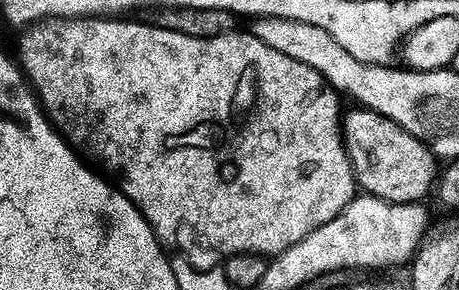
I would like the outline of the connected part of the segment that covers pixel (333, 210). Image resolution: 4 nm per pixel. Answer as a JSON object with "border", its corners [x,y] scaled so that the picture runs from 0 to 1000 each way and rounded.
{"border":[[[122,59],[115,66],[78,72],[65,83],[65,90],[44,117],[52,121],[41,134],[37,217],[57,262],[68,310],[76,317],[76,338],[83,341],[85,366],[94,376],[94,393],[111,414],[113,438],[135,462],[137,476],[146,483],[148,497],[153,497],[166,524],[179,528],[192,552],[209,548],[211,559],[224,562],[227,583],[222,579],[222,586],[231,593],[235,607],[253,603],[253,610],[259,614],[259,621],[255,621],[259,655],[268,662],[272,679],[281,679],[281,693],[290,693],[290,707],[316,748],[316,762],[325,762],[325,776],[336,790],[340,817],[346,821],[357,855],[370,859],[375,869],[399,883],[418,917],[431,928],[475,924],[481,900],[492,897],[497,883],[505,879],[542,876],[597,886],[636,852],[638,841],[656,831],[656,824],[673,803],[682,803],[682,797],[699,776],[725,762],[725,748],[734,748],[734,741],[760,707],[765,686],[773,683],[778,669],[773,590],[765,576],[765,559],[756,538],[756,510],[747,500],[747,469],[743,462],[743,379],[739,383],[743,331],[730,303],[712,297],[704,262],[691,252],[691,238],[682,238],[656,210],[638,210],[638,197],[621,197],[621,183],[603,183],[603,169],[586,169],[586,155],[577,155],[577,141],[569,141],[538,100],[529,100],[529,107],[527,100],[492,107],[473,128],[420,128],[418,121],[405,121],[392,107],[359,100],[329,72],[322,72],[322,79],[283,79],[277,66],[283,62],[174,59],[170,66],[133,66]]]}

